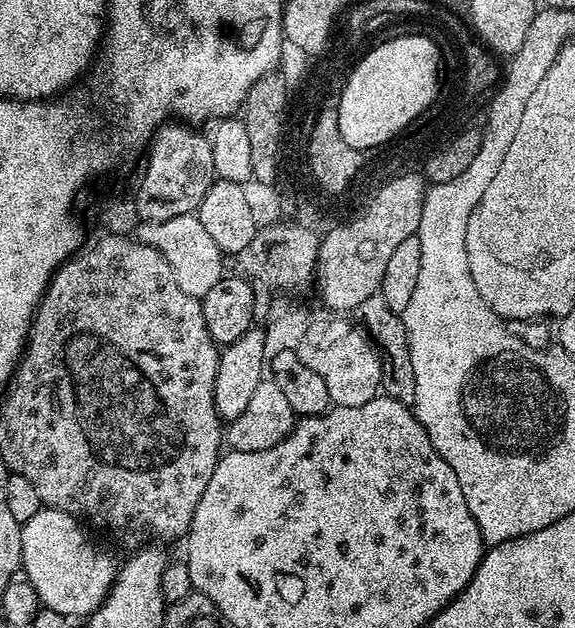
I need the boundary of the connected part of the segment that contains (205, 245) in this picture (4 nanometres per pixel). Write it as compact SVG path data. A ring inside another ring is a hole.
M196 214L175 216L174 219L163 221L140 222L138 226L137 233L135 232L136 240L155 247L164 255L171 264L176 283L187 295L198 299L205 297L224 276L225 255L216 246L215 239L204 230L203 223L199 222Z

